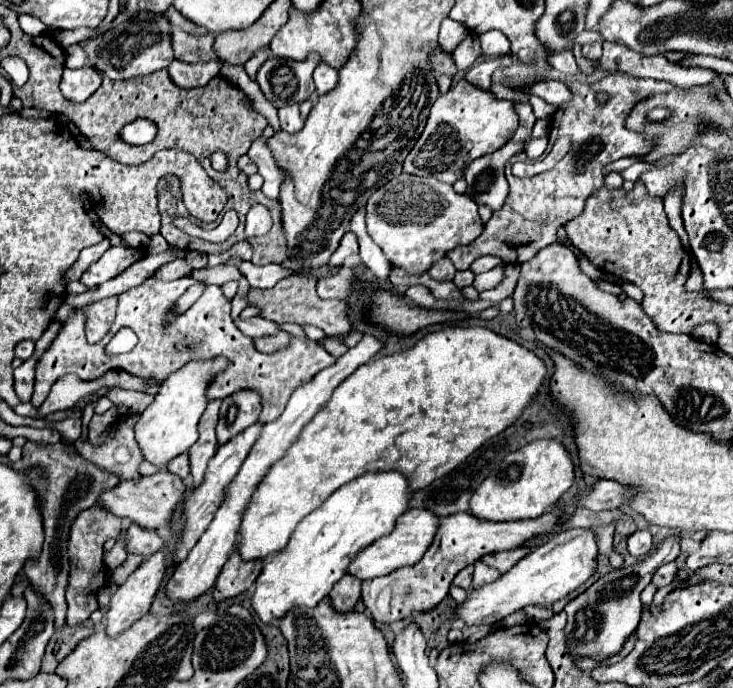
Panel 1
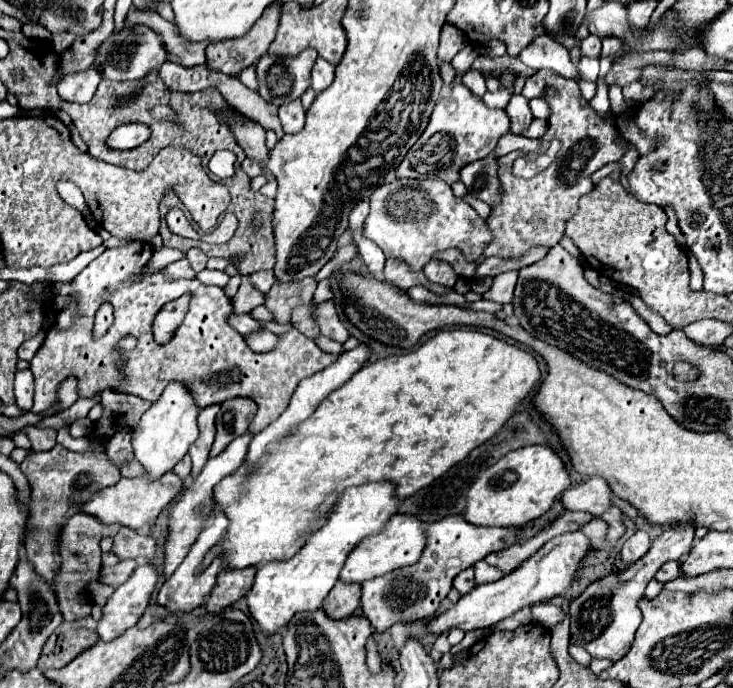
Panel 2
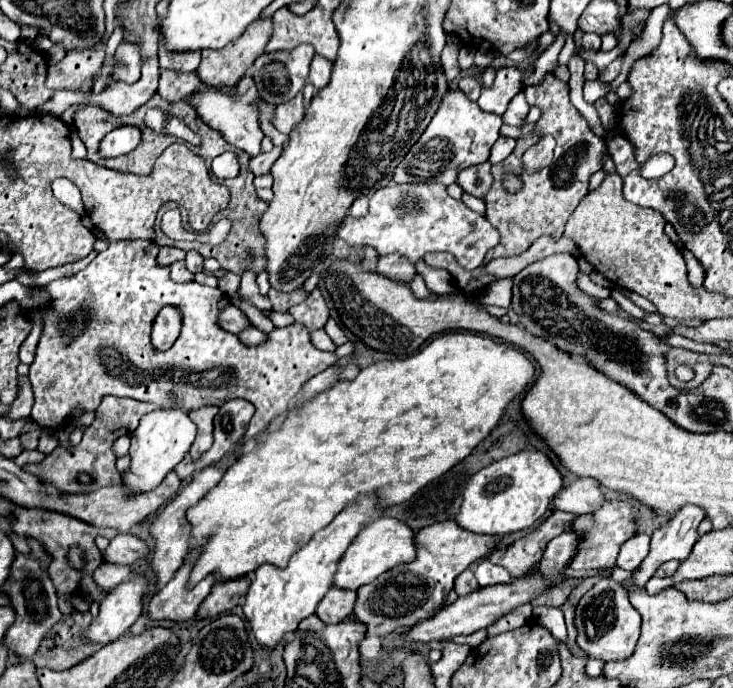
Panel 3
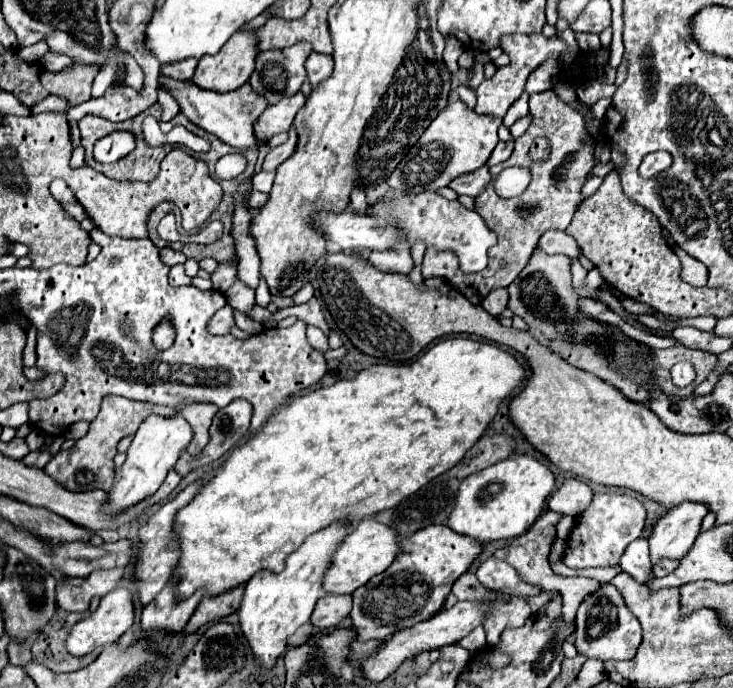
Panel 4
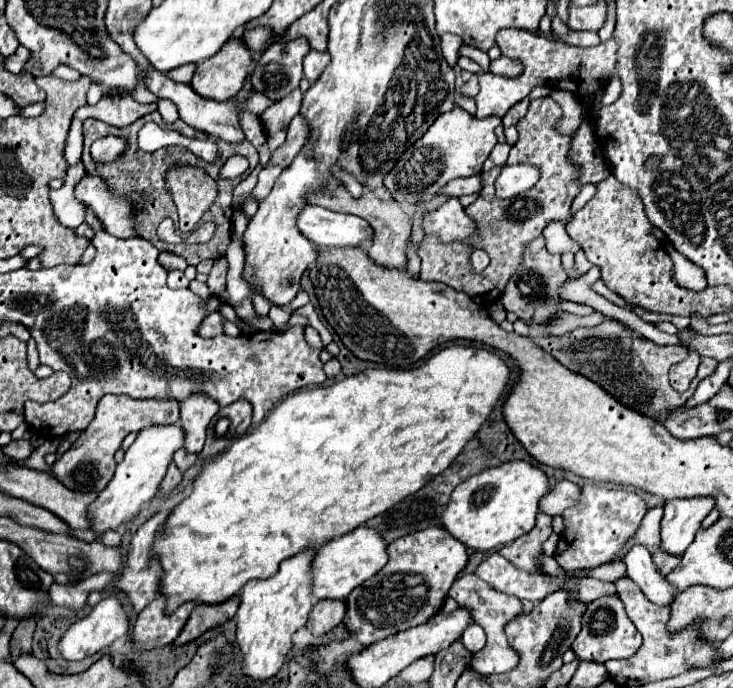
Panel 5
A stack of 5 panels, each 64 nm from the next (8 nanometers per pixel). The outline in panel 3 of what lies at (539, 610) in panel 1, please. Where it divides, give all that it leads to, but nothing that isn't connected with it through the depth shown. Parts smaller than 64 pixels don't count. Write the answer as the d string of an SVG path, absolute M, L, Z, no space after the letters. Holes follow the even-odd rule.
M537 606L533 609L533 618L547 628L559 641L567 644L567 628L560 607Z

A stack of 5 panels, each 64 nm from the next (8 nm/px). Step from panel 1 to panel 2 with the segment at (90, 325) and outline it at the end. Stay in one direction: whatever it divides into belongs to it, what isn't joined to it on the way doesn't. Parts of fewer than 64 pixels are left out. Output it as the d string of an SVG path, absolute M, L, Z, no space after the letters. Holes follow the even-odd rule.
M102 304L96 312L96 320L94 320L94 332L92 336L104 336L104 332L112 326L114 322L114 314L112 314L112 304Z

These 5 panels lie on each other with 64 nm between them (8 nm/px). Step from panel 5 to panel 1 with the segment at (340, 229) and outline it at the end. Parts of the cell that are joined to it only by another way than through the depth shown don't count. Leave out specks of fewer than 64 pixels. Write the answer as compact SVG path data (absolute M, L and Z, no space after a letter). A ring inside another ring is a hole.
M406 172L396 176L396 180L390 180L370 196L370 220L366 222L366 226L370 238L382 248L386 260L392 266L404 268L408 274L422 274L430 270L430 266L446 258L450 250L462 244L470 244L484 230L482 220L478 216L478 206L470 196L456 194L450 184L444 184L432 176L408 176Z

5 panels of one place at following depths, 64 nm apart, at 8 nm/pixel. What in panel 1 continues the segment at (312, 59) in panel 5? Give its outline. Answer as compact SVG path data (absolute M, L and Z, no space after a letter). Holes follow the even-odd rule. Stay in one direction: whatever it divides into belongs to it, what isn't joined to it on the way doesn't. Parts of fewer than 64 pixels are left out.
M320 64L314 70L314 84L316 84L316 92L322 96L322 92L330 92L336 84L338 84L338 70L334 70L328 64Z

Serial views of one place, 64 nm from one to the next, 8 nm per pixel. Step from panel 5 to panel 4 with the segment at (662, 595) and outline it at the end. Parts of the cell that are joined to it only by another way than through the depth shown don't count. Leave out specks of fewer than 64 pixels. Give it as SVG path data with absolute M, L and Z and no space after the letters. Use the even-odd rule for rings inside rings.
M636 538L624 554L620 556L618 566L634 576L640 584L648 584L652 578L652 568L650 568L650 558L648 558L648 540L646 538Z

